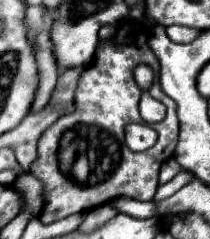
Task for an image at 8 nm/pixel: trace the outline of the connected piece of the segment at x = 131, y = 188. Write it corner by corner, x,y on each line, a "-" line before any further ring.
128,19
128,21
130,22
123,22
118,27
112,39
98,41
92,63
80,75
80,81
78,81
78,87
76,87
76,93
74,93
74,101
76,101
74,111
68,113
68,115
62,115
58,121
54,121
42,133
42,137
38,141
38,157
30,165
30,173
44,183
44,191
42,191
44,205
42,205
42,213
40,213
42,223
60,221
68,215
82,213
86,209
98,207
98,205
112,201
116,197
132,197
132,199
138,199
138,201
152,201
152,199
160,201
160,199
174,195
178,189
182,189
186,183
190,183
194,179
194,175
190,171
182,169
172,181
158,187
160,165
174,155
174,149
176,149
176,143
178,143
178,115
176,115
176,101
160,91
160,85
156,83
156,79
154,79
152,87
148,89
148,93
152,93
152,97
162,101
168,109
164,121
152,125
152,129
156,129
156,133
158,133
158,141
156,141
154,147
150,147
148,151
142,151
142,153
130,151
124,143
125,126
129,123
143,122
140,113
138,113
138,101
140,101
142,89
134,79
134,69
138,65
150,65
152,71
158,75
158,59
156,59
156,55
152,55
152,49
148,47
148,37
150,36
148,32
144,31
148,27
142,27
138,21
132,21
132,19

